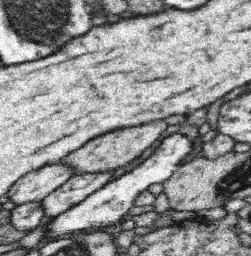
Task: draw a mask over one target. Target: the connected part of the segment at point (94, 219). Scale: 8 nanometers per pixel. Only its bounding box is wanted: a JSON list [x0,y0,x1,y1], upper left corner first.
[44,132,195,238]

